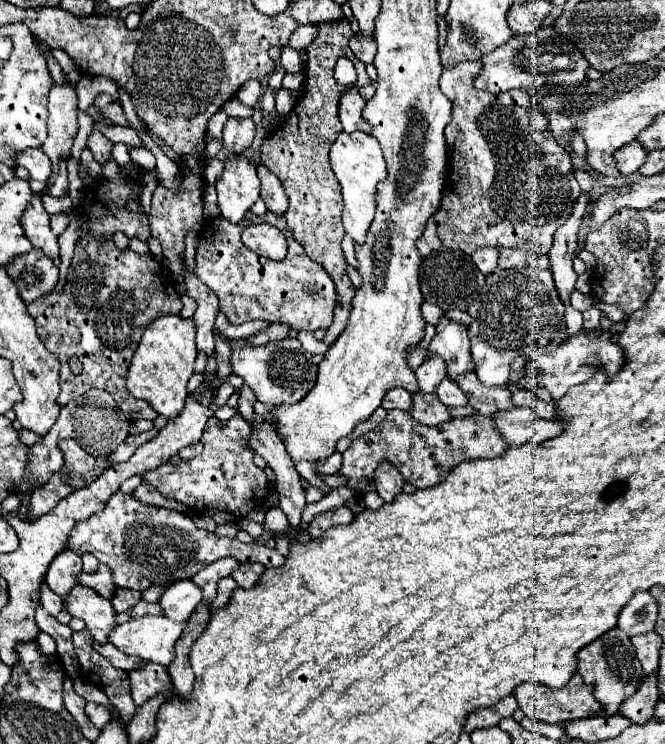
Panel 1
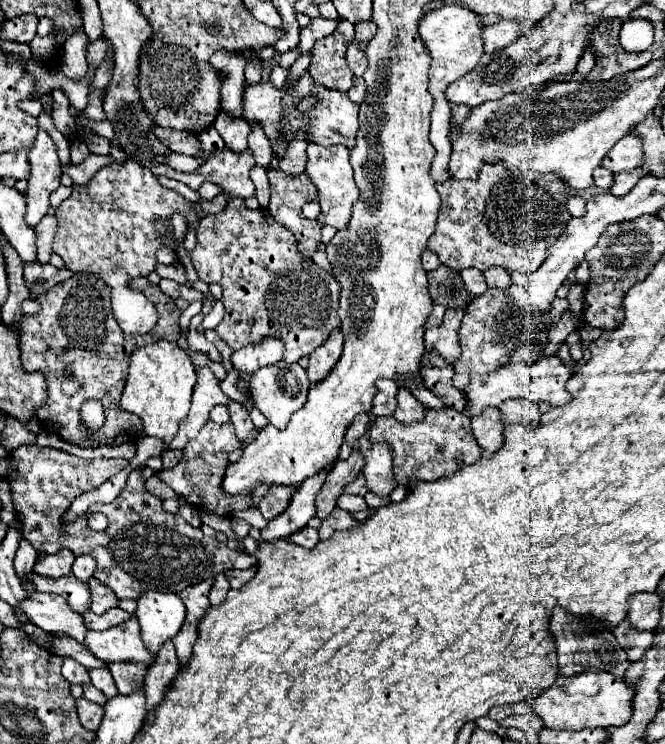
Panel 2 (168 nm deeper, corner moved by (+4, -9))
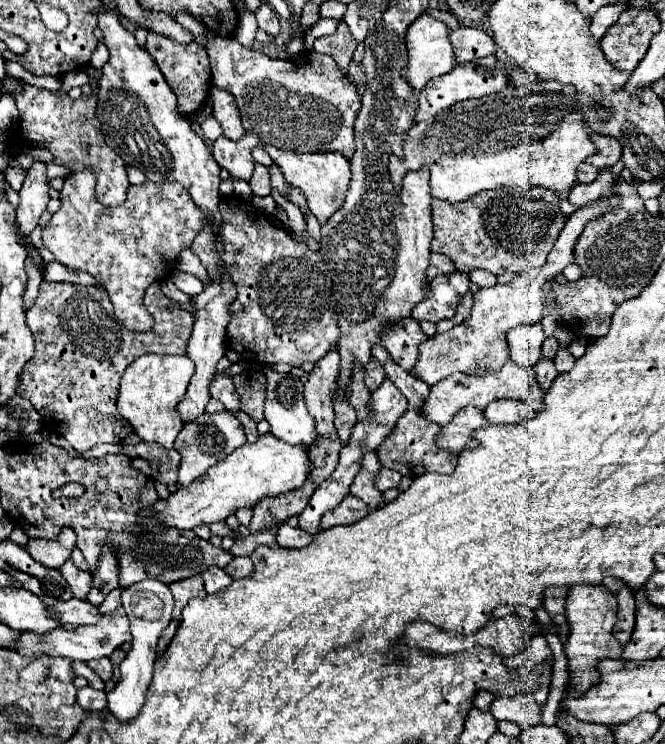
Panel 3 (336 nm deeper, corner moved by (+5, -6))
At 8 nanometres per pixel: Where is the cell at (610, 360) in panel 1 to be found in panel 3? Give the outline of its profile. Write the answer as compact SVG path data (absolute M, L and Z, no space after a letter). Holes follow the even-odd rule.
M507 360L499 370L491 372L485 370L483 374L451 374L449 378L441 380L439 384L431 386L431 394L427 398L427 402L423 404L423 414L437 422L437 424L447 424L447 420L451 420L451 416L455 416L455 412L463 410L465 406L473 404L479 410L485 410L493 400L499 398L519 398L525 402L543 402L545 398L545 390L541 388L541 384L537 382L537 372L533 368L525 368L525 366L517 366L513 360Z

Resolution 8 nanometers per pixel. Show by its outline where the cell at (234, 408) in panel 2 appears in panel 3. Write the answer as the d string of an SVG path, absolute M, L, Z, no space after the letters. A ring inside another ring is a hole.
M221 374L215 376L215 380L211 384L211 396L215 400L223 402L229 412L239 412L241 410L239 408L239 396L235 392L235 386L233 386L231 378L227 378L227 376L221 376Z

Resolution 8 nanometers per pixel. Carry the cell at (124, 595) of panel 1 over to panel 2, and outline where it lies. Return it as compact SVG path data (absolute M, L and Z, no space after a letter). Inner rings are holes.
M90 577L86 585L90 587L90 595L92 595L90 611L94 611L94 613L102 613L102 611L108 611L108 609L116 607L118 597L112 595L112 591L108 591L102 583L98 583L98 579Z

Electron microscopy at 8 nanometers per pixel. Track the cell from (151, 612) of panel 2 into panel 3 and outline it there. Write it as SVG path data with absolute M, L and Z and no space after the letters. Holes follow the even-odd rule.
M143 580L143 582L137 582L129 588L123 588L121 590L121 600L123 600L123 608L129 616L129 622L131 622L131 630L133 630L133 644L131 644L131 650L127 654L127 658L121 662L121 680L115 684L115 688L107 694L107 700L109 700L109 710L111 714L119 720L119 722L129 722L133 718L139 716L143 704L145 704L145 694L147 694L147 688L151 684L151 678L153 678L153 664L157 660L157 640L161 636L161 630L165 630L171 622L171 612L173 612L173 596L171 596L171 590L167 584L159 582L159 580ZM141 590L149 590L153 592L159 600L163 600L163 614L161 618L157 620L143 620L143 618L137 618L131 610L131 596L135 592L141 592Z

